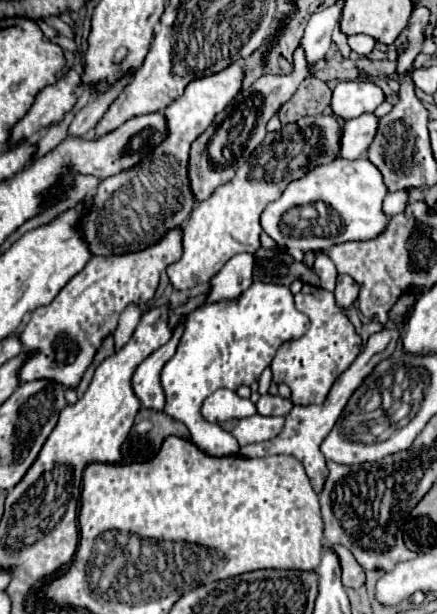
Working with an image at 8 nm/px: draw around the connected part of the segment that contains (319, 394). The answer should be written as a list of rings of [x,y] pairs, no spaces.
[[[305,284],[299,294],[295,294],[295,306],[309,318],[309,330],[287,344],[281,344],[275,360],[271,362],[273,380],[277,384],[285,382],[291,388],[293,404],[321,404],[331,390],[331,384],[339,374],[343,374],[361,352],[361,336],[355,332],[351,320],[335,304],[333,292],[317,286]]]

